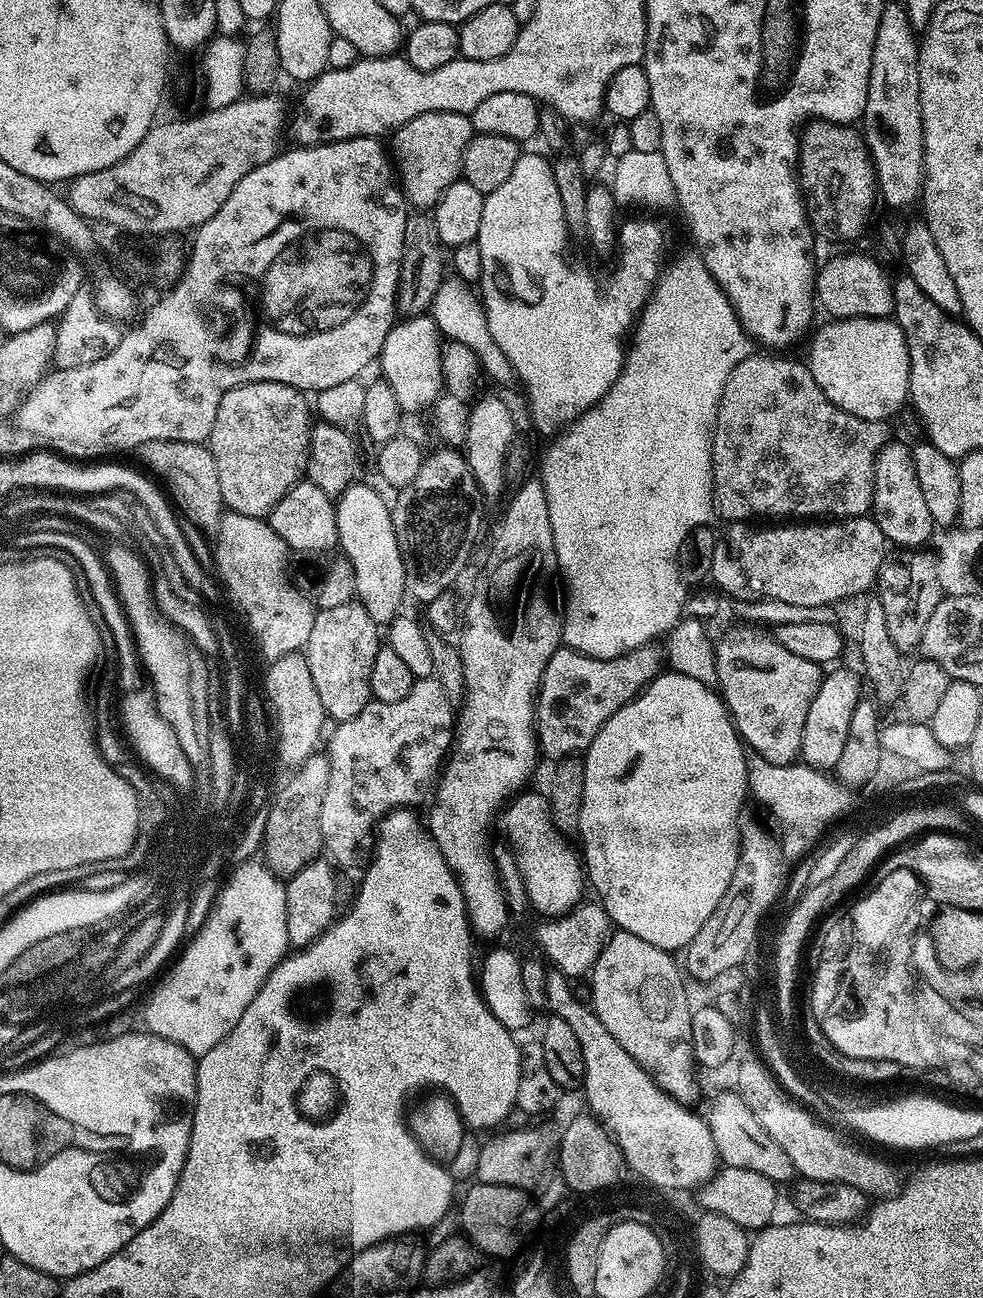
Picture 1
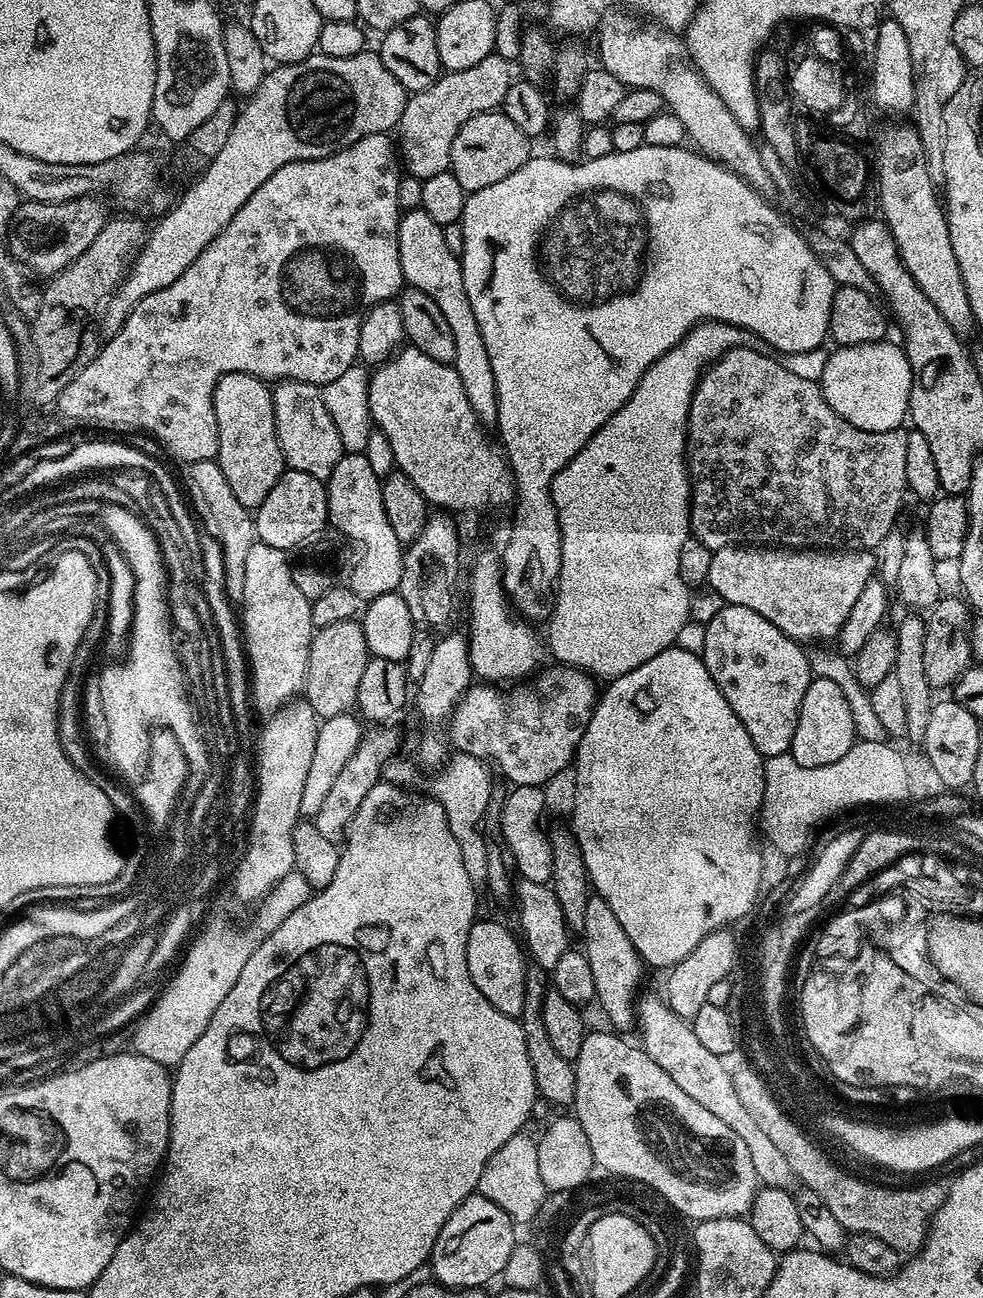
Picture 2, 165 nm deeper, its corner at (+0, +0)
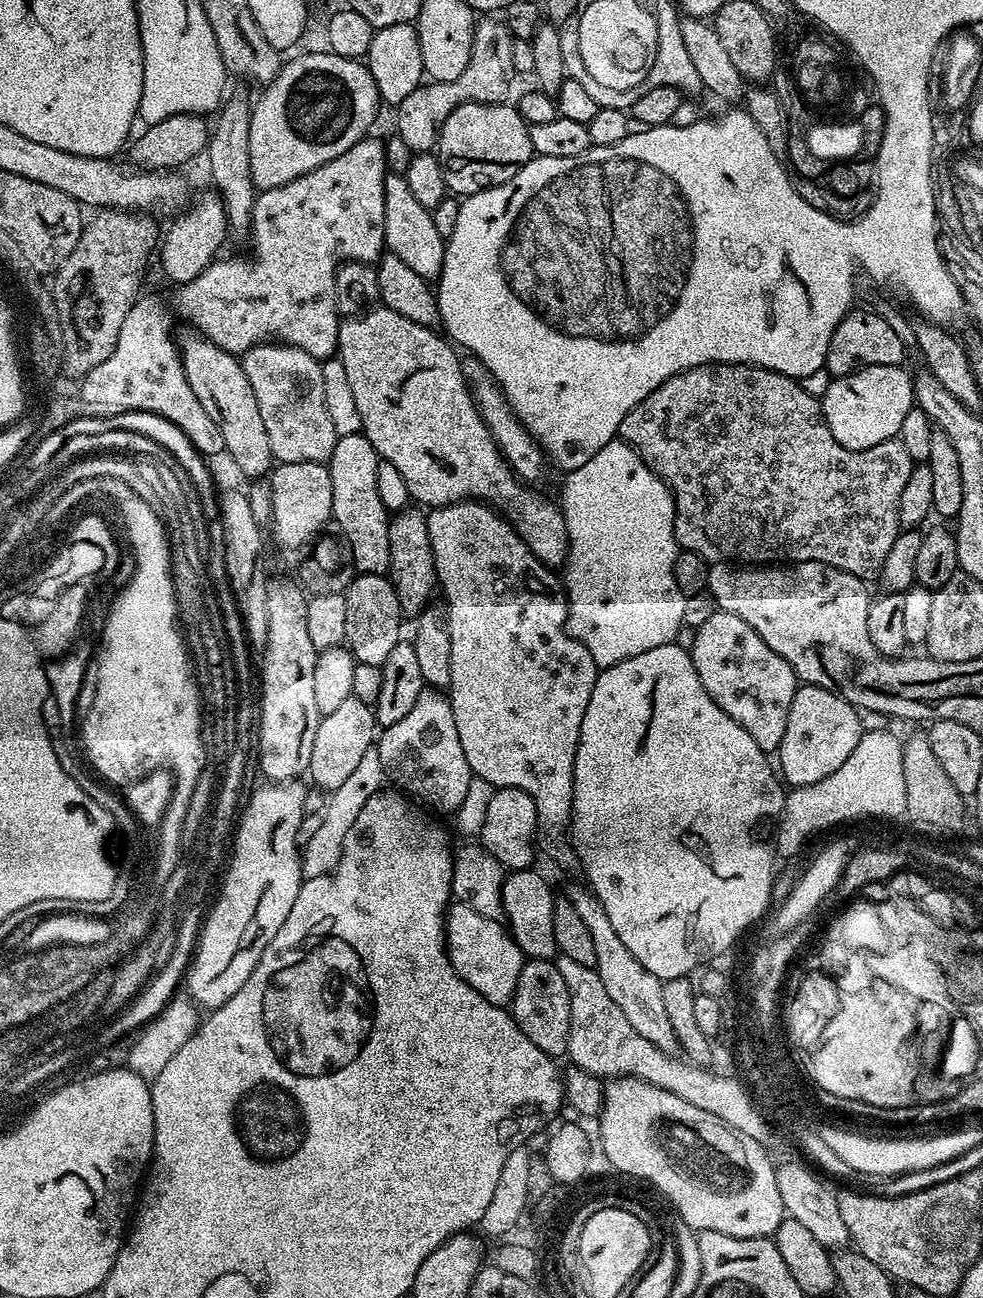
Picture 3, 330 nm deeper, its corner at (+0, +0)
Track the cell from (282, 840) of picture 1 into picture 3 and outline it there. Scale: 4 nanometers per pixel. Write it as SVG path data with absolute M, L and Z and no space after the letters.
M356 696L346 698L342 706L337 706L332 713L321 716L320 725L314 734L314 750L310 750L310 762L307 775L312 776L312 784L320 790L335 790L346 782L346 777L358 766L362 754L373 747L374 732L377 727L373 709Z

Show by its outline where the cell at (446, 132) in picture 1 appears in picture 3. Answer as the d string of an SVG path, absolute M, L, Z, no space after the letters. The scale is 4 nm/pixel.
M496 18L481 19L476 25L472 57L466 70L462 70L462 74L458 74L458 78L450 82L424 82L414 90L414 94L406 94L406 98L402 98L402 102L395 109L395 135L400 136L402 142L406 142L412 153L428 154L437 147L440 125L446 122L448 115L458 106L505 103L509 99L508 91L512 88L512 76L516 72L513 43L514 37L504 22L499 19L496 21Z

